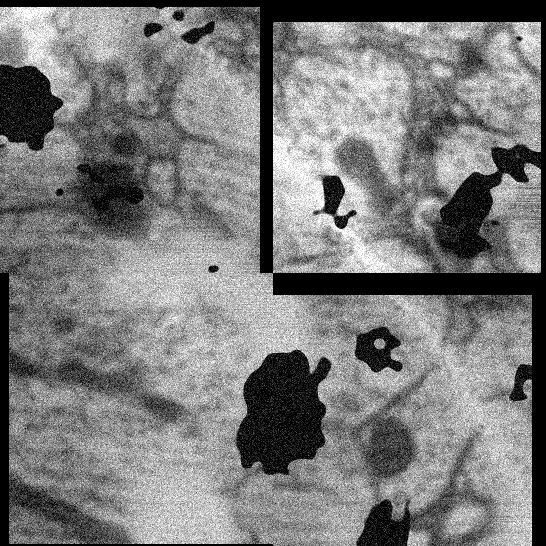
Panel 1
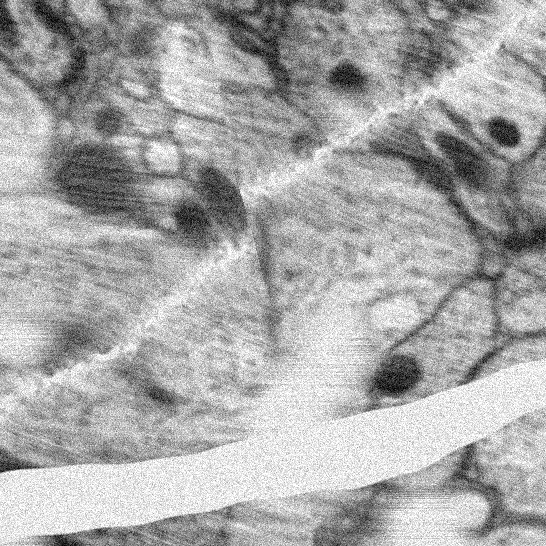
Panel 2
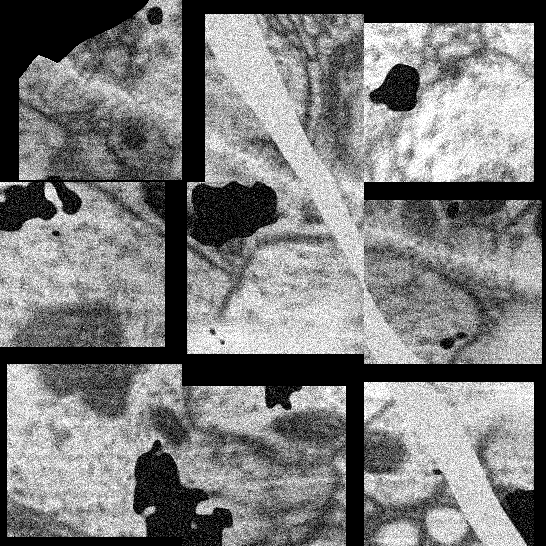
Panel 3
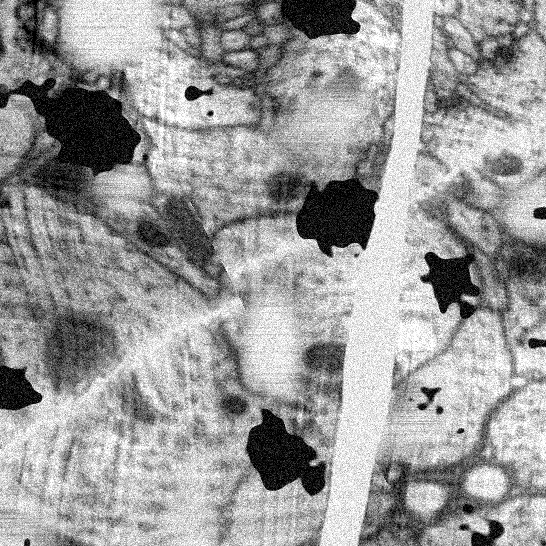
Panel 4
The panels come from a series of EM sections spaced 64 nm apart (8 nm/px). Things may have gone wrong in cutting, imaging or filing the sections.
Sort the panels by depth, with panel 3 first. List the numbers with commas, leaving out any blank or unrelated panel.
3, 4, 2, 1

